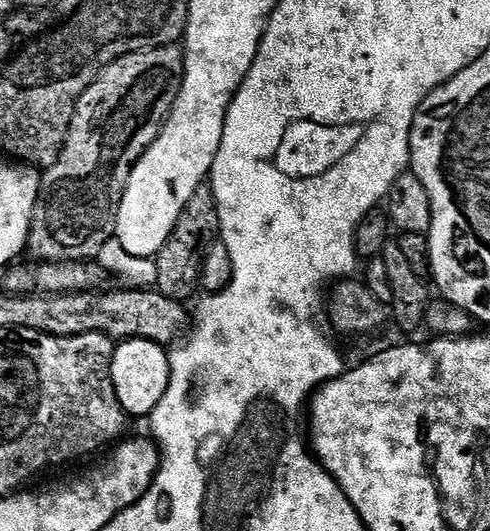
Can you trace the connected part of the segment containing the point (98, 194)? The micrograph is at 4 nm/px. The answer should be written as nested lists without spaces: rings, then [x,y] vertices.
[[[171,45],[128,53],[107,65],[96,76],[93,85],[74,104],[70,132],[60,157],[51,167],[45,168],[42,175],[42,189],[38,193],[34,220],[30,223],[28,255],[31,255],[31,260],[44,263],[84,263],[99,258],[98,251],[104,250],[106,242],[115,238],[120,201],[134,164],[162,132],[182,88],[185,72],[186,56],[183,48]]]

